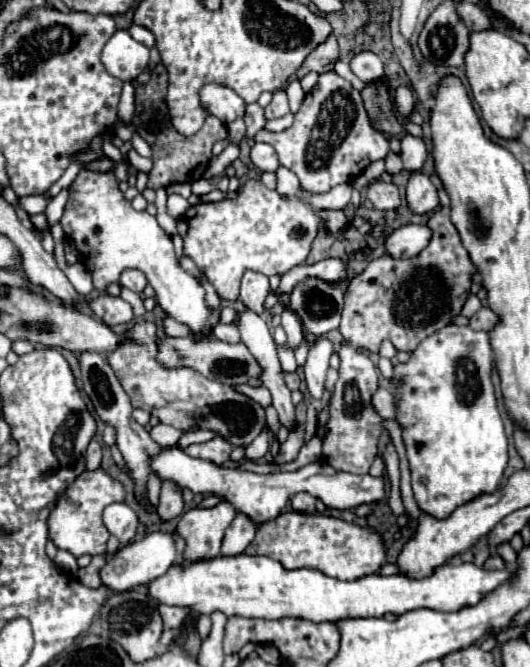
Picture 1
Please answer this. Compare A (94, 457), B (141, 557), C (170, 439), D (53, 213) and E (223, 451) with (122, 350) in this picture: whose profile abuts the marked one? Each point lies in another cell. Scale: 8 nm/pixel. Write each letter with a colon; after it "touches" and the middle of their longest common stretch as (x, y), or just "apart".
A: apart
B: apart
C: touches (172, 426)
D: apart
E: touches (224, 440)

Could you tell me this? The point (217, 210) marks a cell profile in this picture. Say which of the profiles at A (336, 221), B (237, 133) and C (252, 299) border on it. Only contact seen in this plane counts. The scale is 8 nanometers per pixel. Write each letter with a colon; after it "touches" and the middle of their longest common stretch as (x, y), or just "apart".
A: touches (319, 218)
B: apart
C: touches (243, 275)

